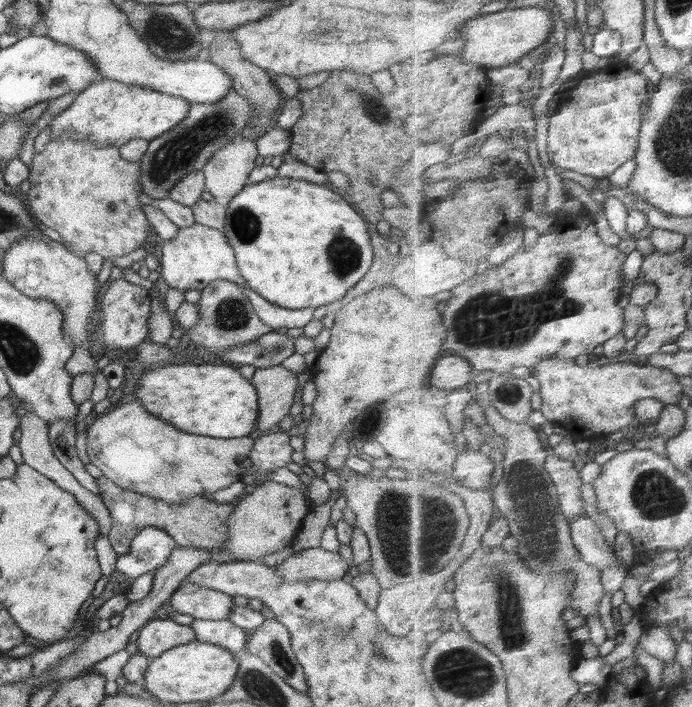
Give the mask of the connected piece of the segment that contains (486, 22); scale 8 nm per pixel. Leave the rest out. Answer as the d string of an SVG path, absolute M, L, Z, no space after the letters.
M528 6L518 9L506 8L504 11L480 15L474 21L467 22L458 39L466 39L463 57L466 64L480 64L487 69L518 63L520 58L530 55L538 46L542 46L554 32L555 14L547 6Z

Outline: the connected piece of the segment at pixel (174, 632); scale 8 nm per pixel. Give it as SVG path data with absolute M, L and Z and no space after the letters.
M154 618L138 631L132 648L139 649L151 659L165 650L194 641L196 633L190 625L178 624L170 619Z

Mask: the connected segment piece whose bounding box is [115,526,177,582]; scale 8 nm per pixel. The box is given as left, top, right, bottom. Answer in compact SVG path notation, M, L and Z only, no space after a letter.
M147 526L132 539L129 551L119 555L115 574L132 582L146 572L155 572L176 547L175 540L167 532Z

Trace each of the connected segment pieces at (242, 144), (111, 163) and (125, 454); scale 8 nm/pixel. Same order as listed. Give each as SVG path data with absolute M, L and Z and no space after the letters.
M241 135L216 154L211 154L203 166L205 188L216 202L227 206L232 197L247 185L248 175L259 156L255 140Z
M67 132L59 134L33 158L28 178L31 184L27 194L29 208L40 223L59 233L66 250L78 258L88 258L91 253L104 259L126 256L142 247L152 229L144 211L140 169L141 161L124 160L118 146L97 146L91 140L71 138Z
M139 400L112 409L93 419L87 427L90 464L97 466L108 480L126 490L172 504L186 503L192 496L210 497L217 490L240 481L240 460L248 456L253 441L252 436L212 438L184 434L183 430L152 416Z

